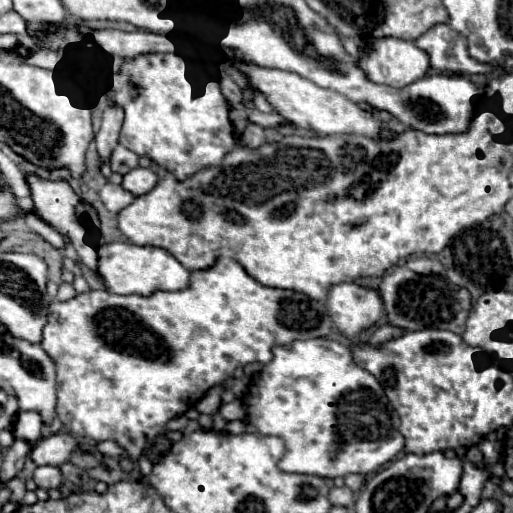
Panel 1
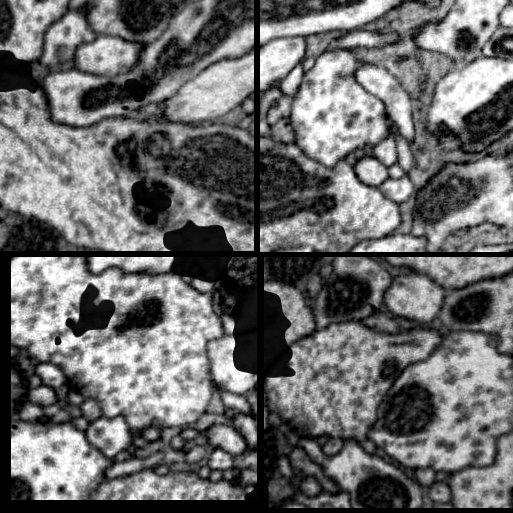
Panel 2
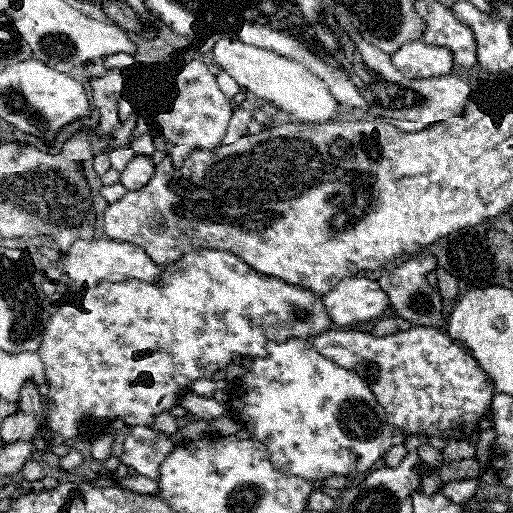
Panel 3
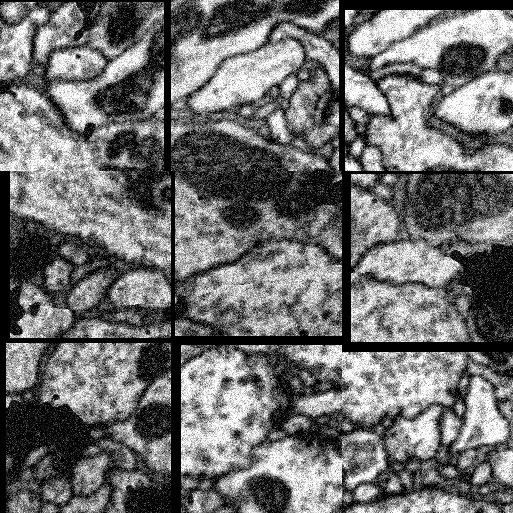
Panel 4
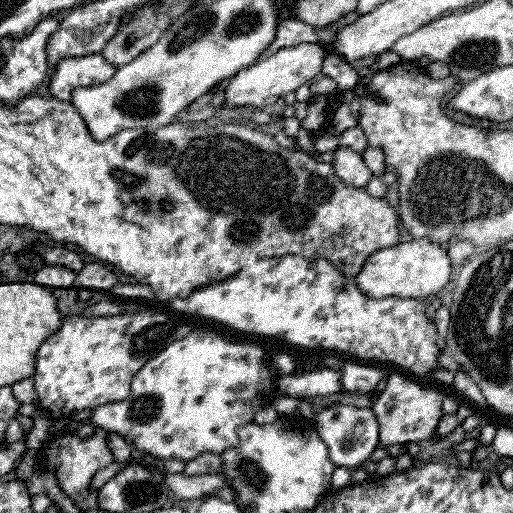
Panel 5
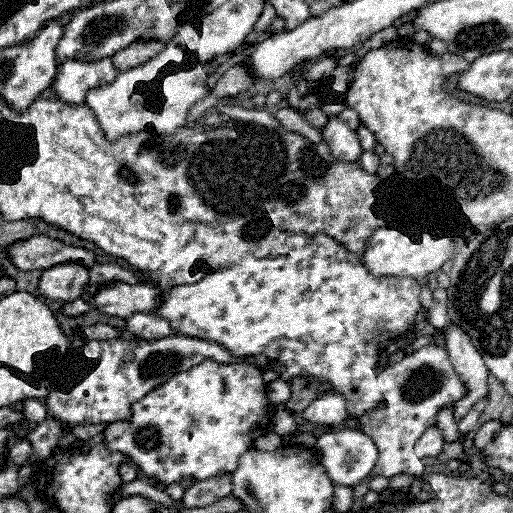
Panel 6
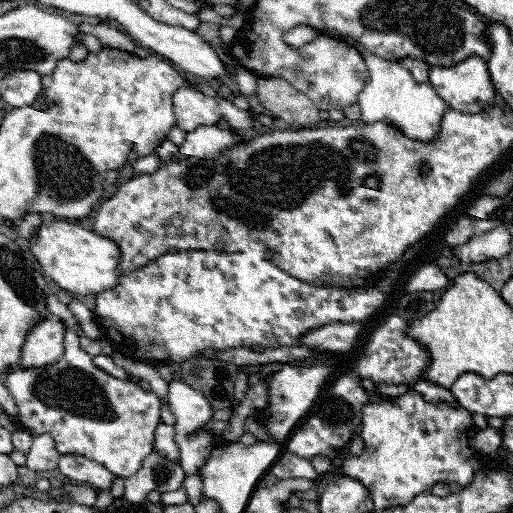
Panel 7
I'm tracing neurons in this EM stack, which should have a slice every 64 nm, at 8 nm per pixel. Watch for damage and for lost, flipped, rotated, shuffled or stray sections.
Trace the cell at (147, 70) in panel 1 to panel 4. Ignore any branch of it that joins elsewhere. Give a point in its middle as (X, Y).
(315, 113)

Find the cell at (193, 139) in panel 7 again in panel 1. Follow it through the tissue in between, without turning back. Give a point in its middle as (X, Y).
(140, 181)

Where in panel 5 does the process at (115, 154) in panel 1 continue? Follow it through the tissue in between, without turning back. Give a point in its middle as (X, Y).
(373, 157)

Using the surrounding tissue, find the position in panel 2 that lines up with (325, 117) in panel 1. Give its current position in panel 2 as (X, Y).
(184, 111)

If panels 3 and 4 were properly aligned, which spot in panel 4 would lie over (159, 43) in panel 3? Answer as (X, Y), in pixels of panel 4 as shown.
(358, 55)

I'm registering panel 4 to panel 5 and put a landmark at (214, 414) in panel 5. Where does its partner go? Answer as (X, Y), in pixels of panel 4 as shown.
(227, 434)

